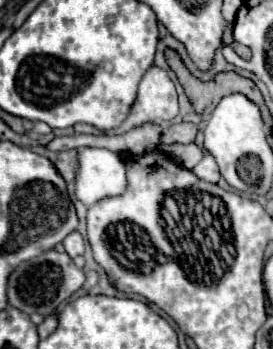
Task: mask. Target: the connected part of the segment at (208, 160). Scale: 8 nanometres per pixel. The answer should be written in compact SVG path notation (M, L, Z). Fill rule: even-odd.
M210 152L204 154L202 162L196 164L196 166L192 168L192 172L194 172L198 178L206 180L206 182L218 182L218 180L220 180L220 168L218 168L218 164L216 164L216 160L214 160L214 156L212 156Z

